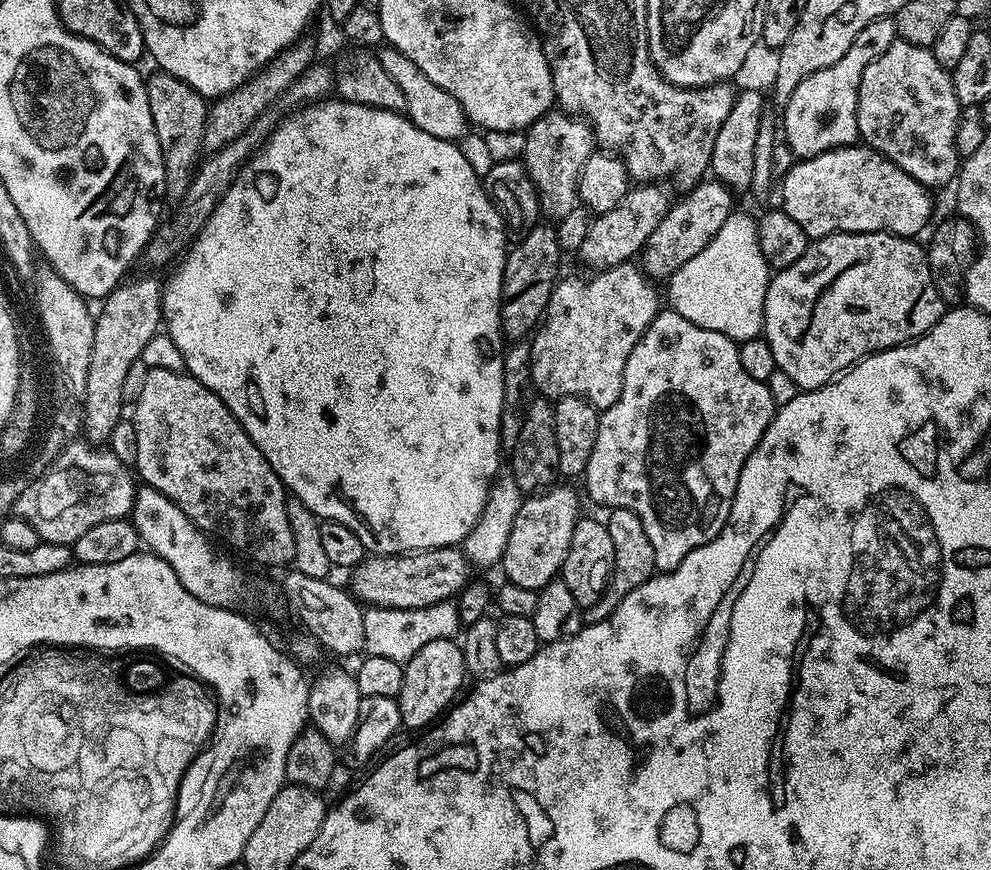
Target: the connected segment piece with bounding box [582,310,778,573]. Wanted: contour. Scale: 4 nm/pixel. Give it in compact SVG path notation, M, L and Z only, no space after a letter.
M661 310L650 322L648 329L642 334L638 346L630 350L630 358L626 358L626 370L622 378L622 394L614 406L603 409L600 412L600 425L598 426L598 439L594 441L594 454L590 454L590 462L586 466L582 483L588 491L588 496L596 504L605 504L605 509L625 508L634 510L638 518L642 518L642 526L646 526L646 538L650 538L650 546L654 546L654 562L657 573L672 572L698 546L708 544L720 533L722 526L728 520L732 499L738 486L738 478L742 474L742 466L746 458L758 446L762 434L770 426L778 405L772 397L772 390L765 381L758 378L750 378L746 370L742 370L742 358L736 341L726 334L714 330L703 329L702 326L694 326L682 314L671 310Z

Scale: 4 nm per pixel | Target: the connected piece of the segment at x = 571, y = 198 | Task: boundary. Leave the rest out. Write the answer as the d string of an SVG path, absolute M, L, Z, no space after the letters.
M549 110L526 129L522 163L536 187L540 211L549 221L559 222L580 204L578 178L586 158L590 158L593 151L591 124L563 110Z

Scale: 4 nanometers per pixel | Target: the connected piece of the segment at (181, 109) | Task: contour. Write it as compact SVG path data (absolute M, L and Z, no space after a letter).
M153 71L152 77L146 80L146 98L150 102L150 118L154 118L154 134L158 134L158 146L162 150L164 167L164 194L172 202L179 202L188 193L192 179L196 176L197 167L202 159L203 132L207 128L209 101L199 96L182 78L174 78L169 72Z

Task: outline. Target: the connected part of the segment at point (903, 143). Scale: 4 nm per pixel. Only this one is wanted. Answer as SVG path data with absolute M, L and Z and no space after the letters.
M896 39L866 70L858 90L858 130L867 147L893 160L910 178L929 190L957 179L962 157L956 149L961 102L954 94L952 73L934 58L931 48Z

